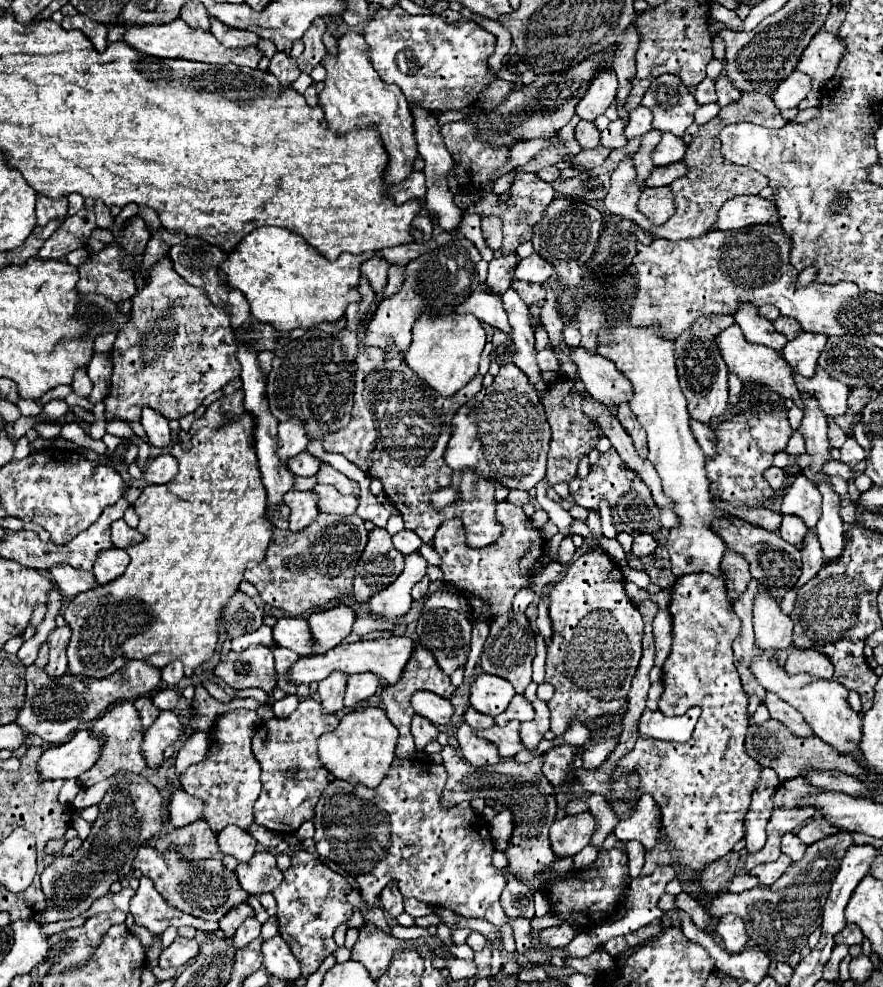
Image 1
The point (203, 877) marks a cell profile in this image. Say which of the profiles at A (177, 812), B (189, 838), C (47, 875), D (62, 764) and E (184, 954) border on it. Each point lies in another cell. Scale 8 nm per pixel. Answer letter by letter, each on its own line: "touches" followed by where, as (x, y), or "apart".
A: apart
B: touches (182, 857)
C: touches (134, 855)
D: apart
E: apart

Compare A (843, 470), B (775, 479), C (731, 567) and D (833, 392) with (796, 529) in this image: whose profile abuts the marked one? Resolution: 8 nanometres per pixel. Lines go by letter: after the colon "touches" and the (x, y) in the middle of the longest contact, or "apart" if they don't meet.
A: apart
B: apart
C: apart
D: apart

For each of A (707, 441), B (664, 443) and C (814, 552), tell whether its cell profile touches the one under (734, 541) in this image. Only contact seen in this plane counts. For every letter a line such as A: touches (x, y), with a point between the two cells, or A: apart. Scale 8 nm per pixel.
A: apart
B: touches (716, 532)
C: touches (800, 569)

